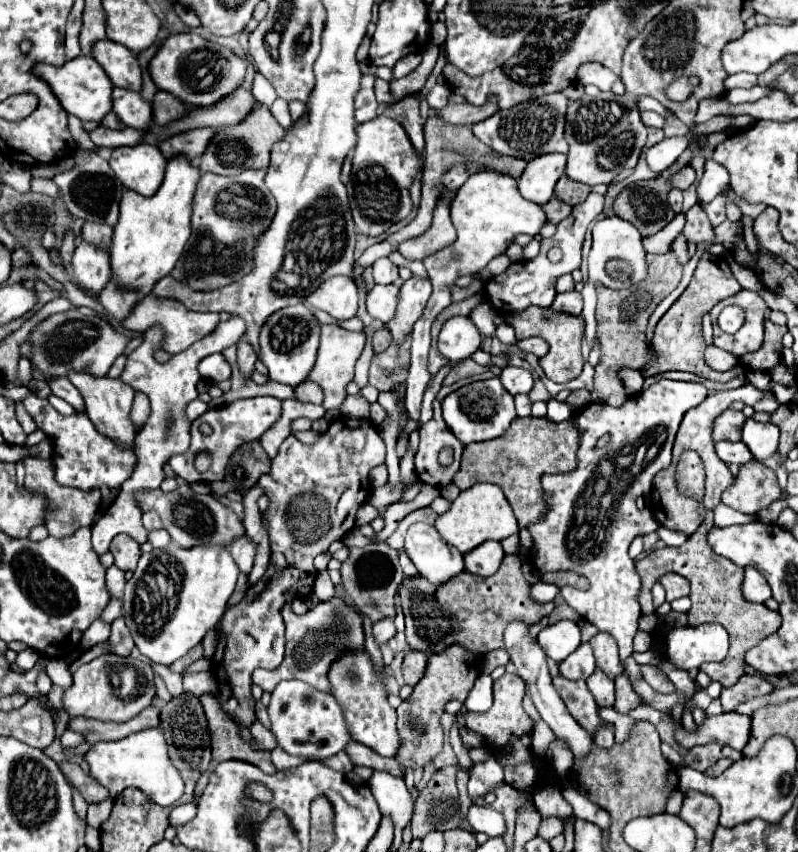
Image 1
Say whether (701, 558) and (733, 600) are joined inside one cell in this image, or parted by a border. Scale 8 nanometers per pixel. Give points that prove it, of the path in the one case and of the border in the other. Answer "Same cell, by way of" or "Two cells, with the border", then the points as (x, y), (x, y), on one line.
Same cell, by way of (712, 565)

